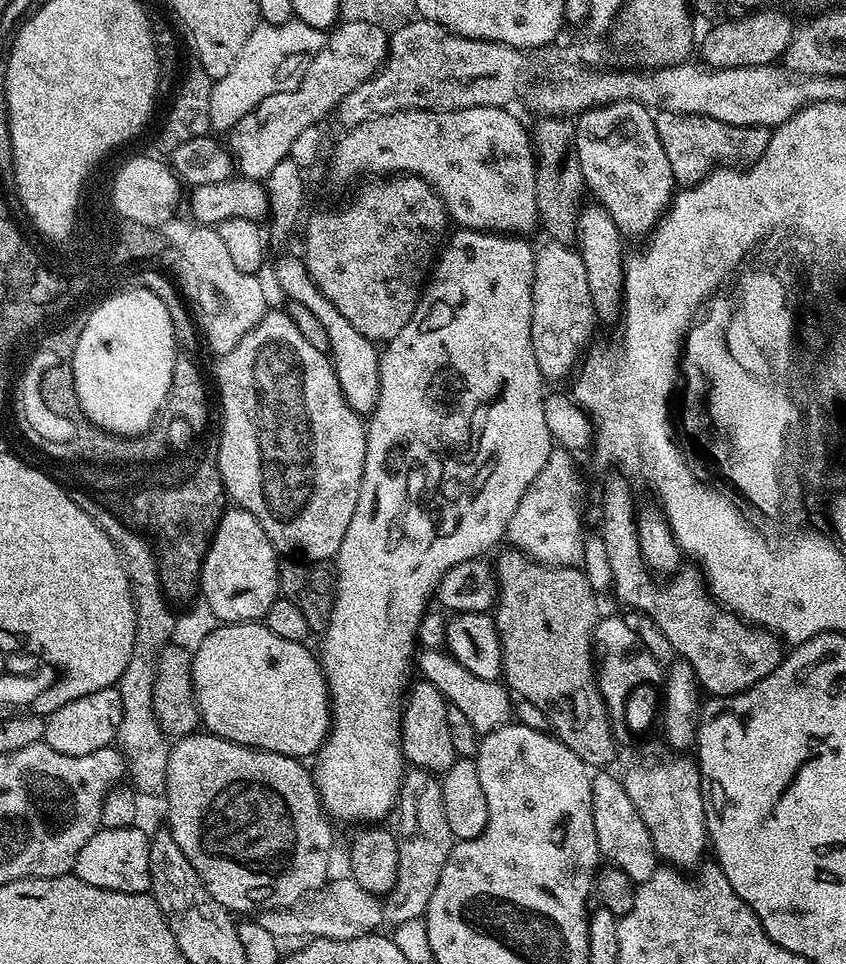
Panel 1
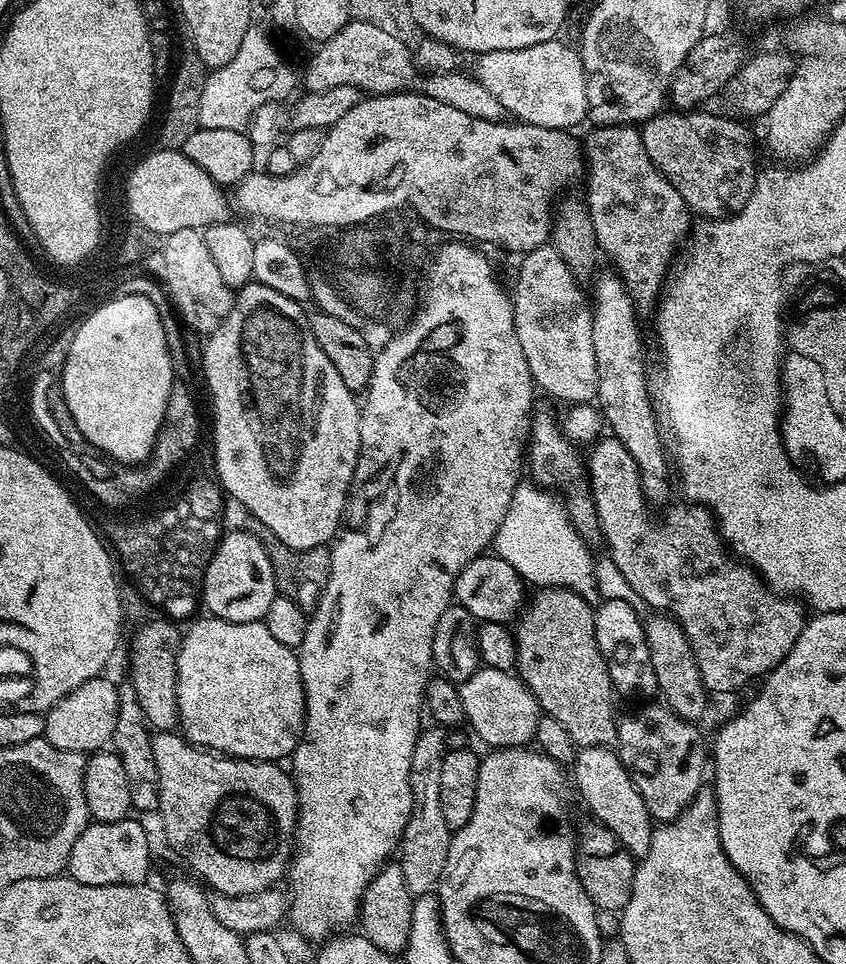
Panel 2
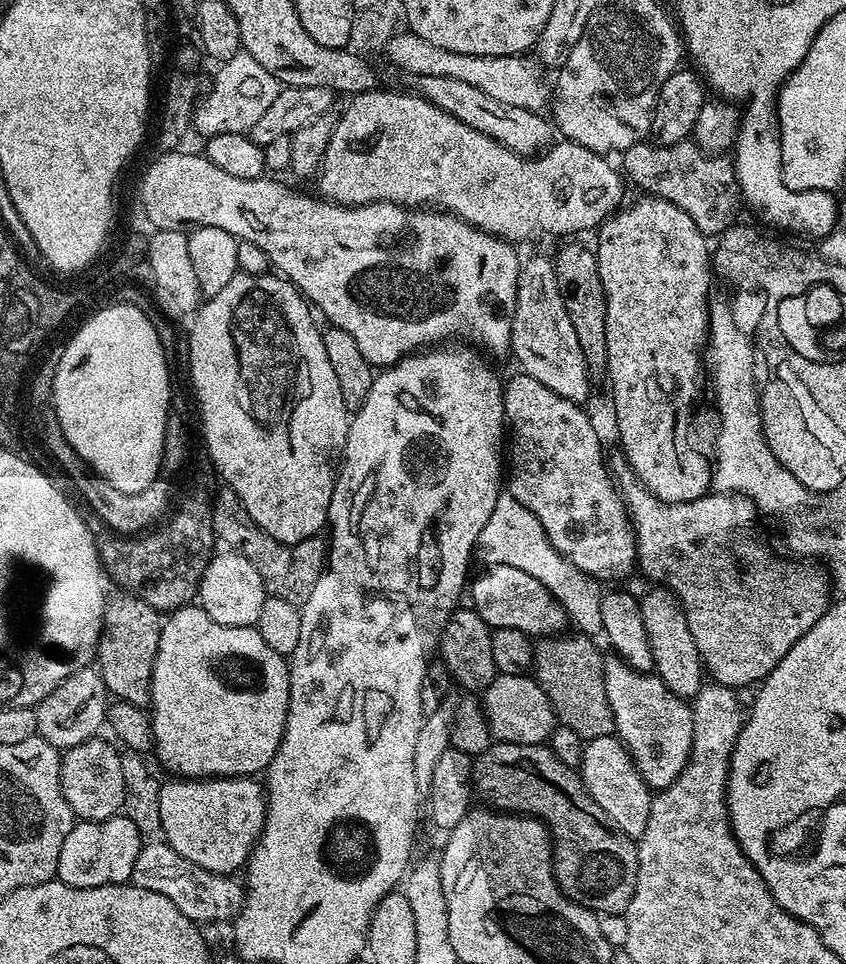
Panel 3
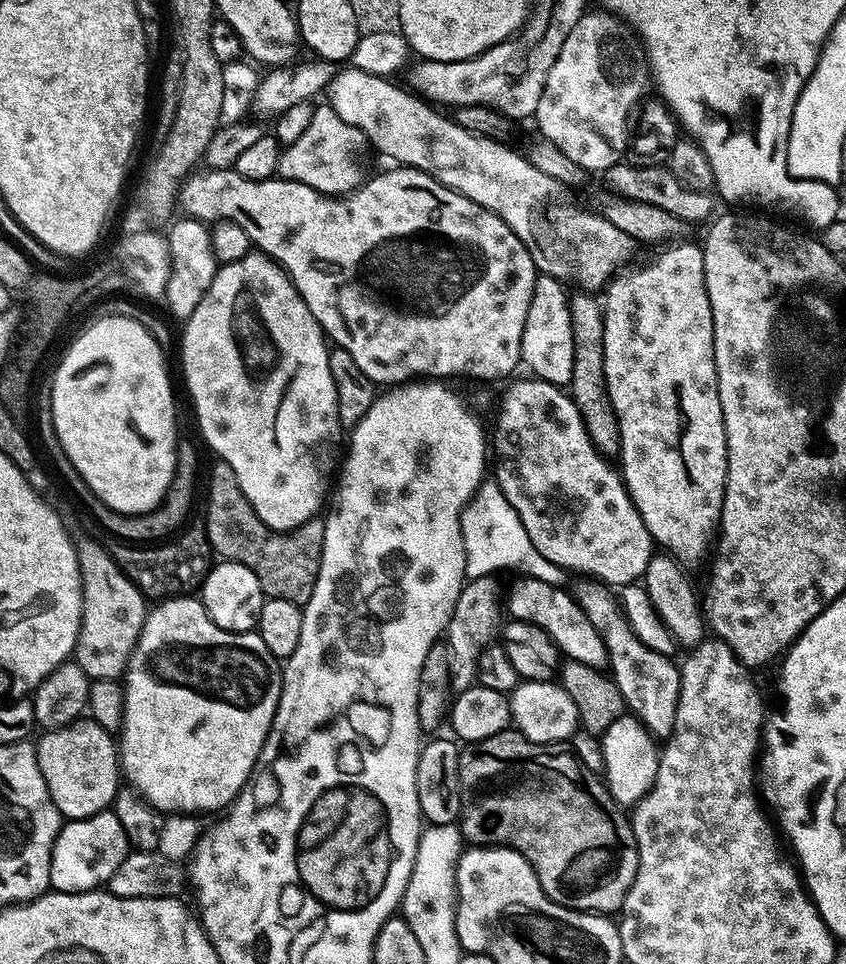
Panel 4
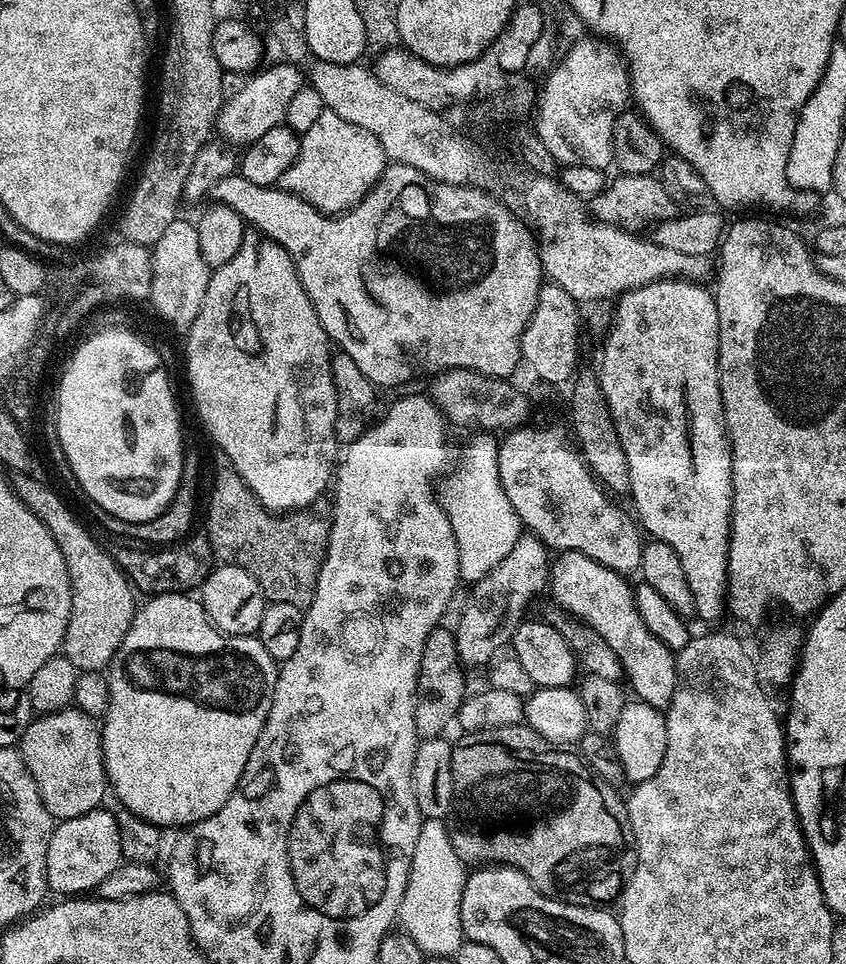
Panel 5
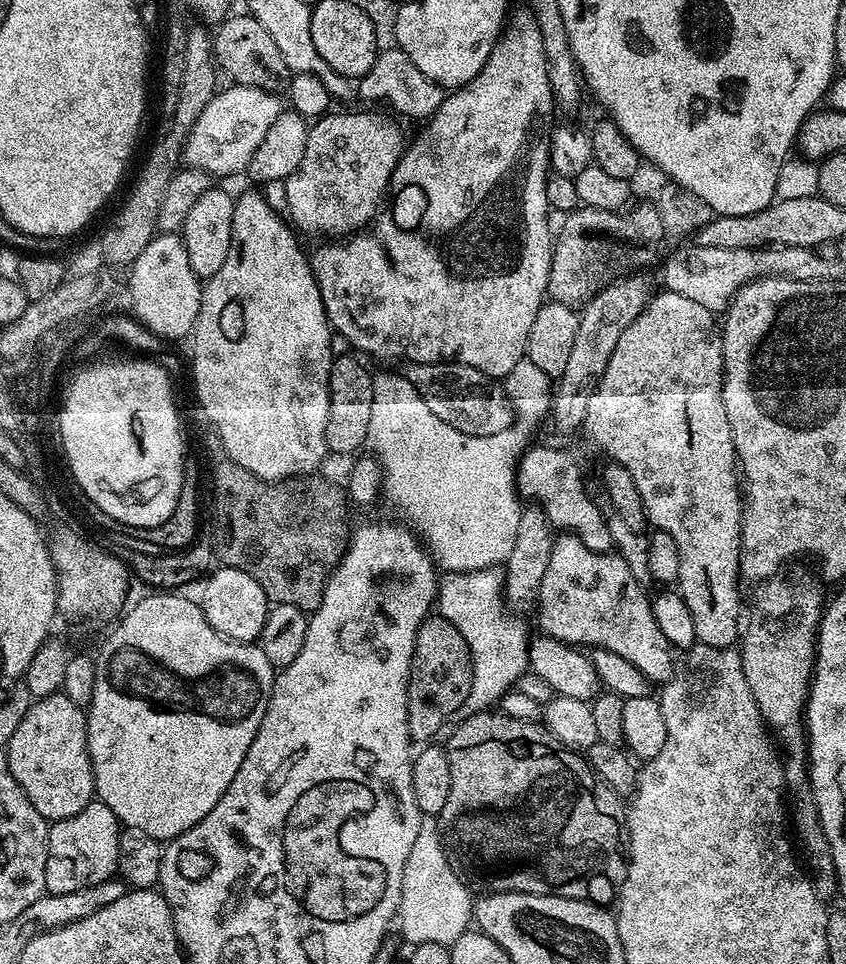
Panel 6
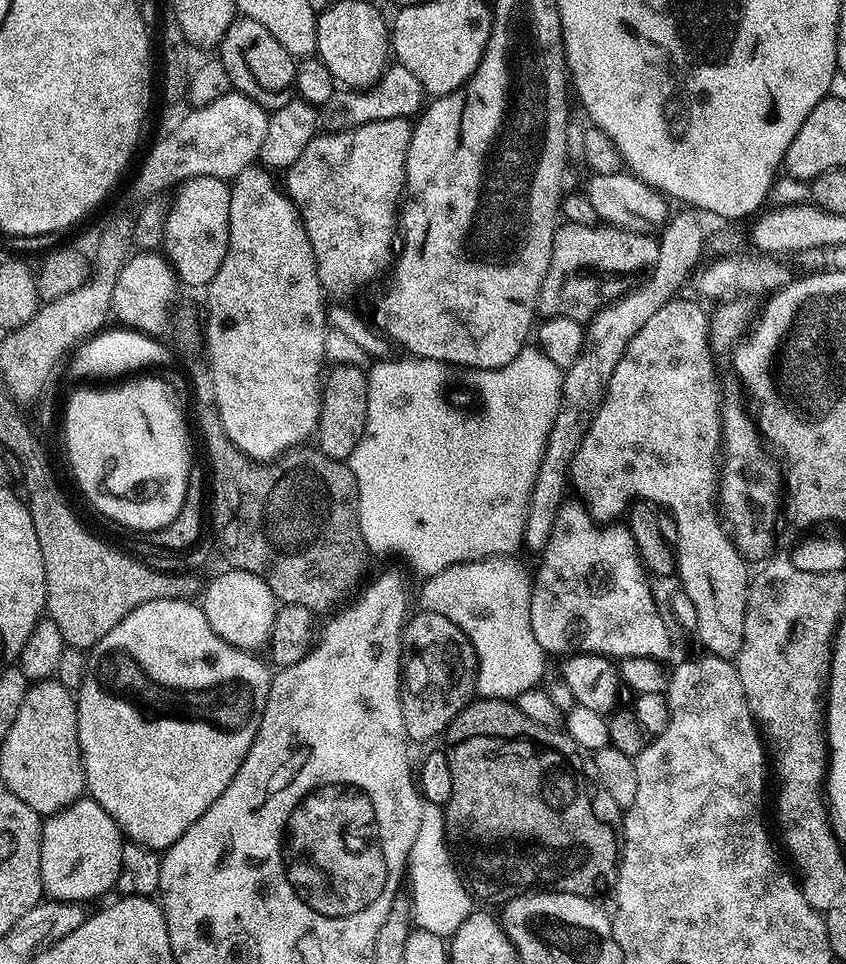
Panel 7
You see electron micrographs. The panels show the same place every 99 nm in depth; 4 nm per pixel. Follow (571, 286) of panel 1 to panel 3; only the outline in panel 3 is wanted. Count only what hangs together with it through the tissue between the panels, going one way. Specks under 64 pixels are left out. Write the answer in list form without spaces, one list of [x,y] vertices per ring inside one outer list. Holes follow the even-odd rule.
[[[532,256],[523,261],[520,265],[520,277],[518,278],[518,290],[516,291],[516,309],[512,319],[512,347],[511,355],[516,355],[516,360],[520,363],[519,371],[530,378],[542,382],[554,393],[562,398],[569,399],[570,402],[581,406],[587,405],[588,384],[590,377],[586,358],[582,352],[582,346],[578,344],[578,334],[574,334],[574,322],[570,322],[570,314],[566,314],[566,302],[564,293],[558,286],[556,277],[556,265],[551,259],[544,256]]]

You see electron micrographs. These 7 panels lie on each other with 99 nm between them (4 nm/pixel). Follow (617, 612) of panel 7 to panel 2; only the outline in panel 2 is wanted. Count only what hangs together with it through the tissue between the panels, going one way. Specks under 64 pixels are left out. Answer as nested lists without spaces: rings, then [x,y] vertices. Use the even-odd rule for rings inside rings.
[[[657,702],[657,704],[648,704],[645,708],[640,708],[637,712],[632,712],[628,717],[621,719],[616,725],[616,744],[618,745],[618,751],[620,754],[620,761],[622,766],[626,766],[626,770],[630,774],[630,778],[634,782],[634,786],[638,790],[638,794],[642,794],[642,798],[646,802],[646,810],[656,822],[667,822],[678,818],[678,814],[682,814],[682,810],[686,810],[686,806],[690,806],[690,802],[699,792],[705,787],[704,784],[704,768],[709,767],[710,764],[710,752],[706,747],[706,740],[704,744],[704,736],[699,732],[697,725],[690,720],[682,719],[678,714],[674,714],[663,703]]]

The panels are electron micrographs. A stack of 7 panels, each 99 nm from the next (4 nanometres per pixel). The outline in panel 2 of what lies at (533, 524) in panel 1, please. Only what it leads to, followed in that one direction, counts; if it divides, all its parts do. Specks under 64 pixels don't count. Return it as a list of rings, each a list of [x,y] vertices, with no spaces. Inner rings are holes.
[[[521,482],[510,498],[510,510],[498,526],[494,541],[495,555],[501,556],[529,585],[541,588],[566,588],[589,602],[596,596],[596,564],[592,561],[589,541],[580,535],[568,516],[562,500],[547,487],[535,482]]]

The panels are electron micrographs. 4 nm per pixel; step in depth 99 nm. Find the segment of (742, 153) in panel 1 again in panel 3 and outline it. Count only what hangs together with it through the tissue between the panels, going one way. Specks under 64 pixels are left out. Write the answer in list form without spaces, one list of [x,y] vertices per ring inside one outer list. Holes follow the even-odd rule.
[[[687,138],[676,144],[641,142],[622,153],[622,172],[629,181],[637,184],[643,193],[674,202],[694,218],[694,226],[710,237],[731,219],[735,209],[735,193],[740,188],[736,166],[724,154],[709,154],[695,140]]]

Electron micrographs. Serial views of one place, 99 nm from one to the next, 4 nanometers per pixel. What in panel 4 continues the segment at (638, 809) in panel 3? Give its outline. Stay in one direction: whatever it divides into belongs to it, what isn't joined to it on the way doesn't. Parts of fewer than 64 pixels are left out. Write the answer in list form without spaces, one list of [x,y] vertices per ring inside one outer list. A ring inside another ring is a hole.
[[[625,714],[610,722],[608,729],[599,737],[599,742],[604,759],[602,779],[611,799],[620,806],[635,806],[654,786],[661,754],[657,741],[635,716]]]

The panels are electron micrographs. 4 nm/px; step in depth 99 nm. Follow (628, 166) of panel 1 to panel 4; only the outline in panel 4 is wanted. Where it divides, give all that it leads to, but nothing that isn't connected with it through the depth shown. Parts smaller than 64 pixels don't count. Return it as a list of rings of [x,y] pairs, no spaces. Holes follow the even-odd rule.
[[[684,242],[669,243],[665,247],[668,248],[665,252],[658,253],[649,264],[644,264],[641,268],[625,267],[623,270],[617,271],[606,285],[602,303],[604,306],[606,386],[610,394],[610,402],[614,406],[614,414],[618,418],[618,430],[620,431],[620,455],[618,460],[619,463],[624,463],[624,468],[622,467],[624,485],[653,541],[659,547],[661,544],[664,547],[661,549],[665,553],[671,554],[681,562],[687,562],[687,560],[702,559],[704,551],[706,551],[706,556],[714,537],[717,535],[720,511],[724,501],[724,487],[728,481],[728,439],[724,433],[722,402],[718,394],[718,374],[716,373],[716,359],[714,358],[714,322],[712,321],[710,298],[708,297],[706,278],[704,277],[704,250],[699,243],[680,243]]]

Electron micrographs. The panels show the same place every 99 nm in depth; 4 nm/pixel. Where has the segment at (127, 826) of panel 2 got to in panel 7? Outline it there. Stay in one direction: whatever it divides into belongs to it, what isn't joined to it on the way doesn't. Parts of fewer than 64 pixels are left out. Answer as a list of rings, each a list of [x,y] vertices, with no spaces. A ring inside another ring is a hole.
[[[81,798],[70,805],[69,808],[61,808],[53,816],[43,821],[40,829],[40,877],[44,883],[44,892],[54,900],[71,900],[73,902],[85,902],[84,900],[96,900],[99,896],[110,893],[116,887],[116,879],[120,873],[122,862],[122,850],[126,840],[120,828],[102,810],[97,800]]]

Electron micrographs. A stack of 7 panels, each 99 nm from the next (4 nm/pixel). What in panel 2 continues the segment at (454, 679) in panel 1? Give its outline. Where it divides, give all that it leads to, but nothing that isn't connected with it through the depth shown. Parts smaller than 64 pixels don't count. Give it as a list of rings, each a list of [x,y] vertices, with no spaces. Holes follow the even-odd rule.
[[[482,666],[462,682],[459,689],[465,721],[488,744],[487,747],[525,747],[535,739],[537,723],[542,715],[540,704],[517,675]]]

